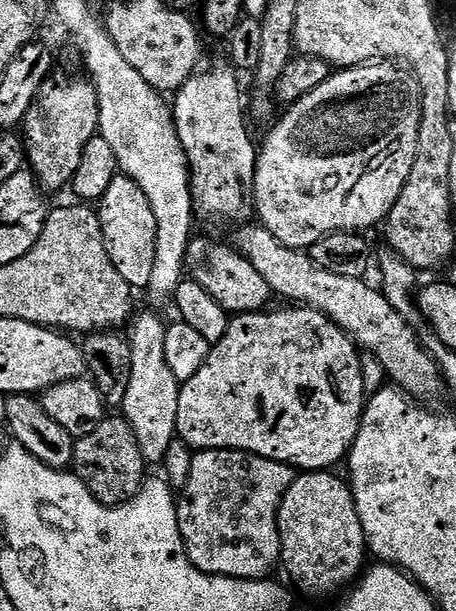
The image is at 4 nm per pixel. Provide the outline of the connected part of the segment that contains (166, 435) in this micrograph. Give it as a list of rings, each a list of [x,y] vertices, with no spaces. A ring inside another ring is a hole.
[[[144,313],[138,317],[130,325],[132,362],[126,378],[122,416],[138,439],[145,462],[160,463],[166,455],[166,447],[177,440],[176,420],[181,382],[166,367],[166,321],[156,313]]]

